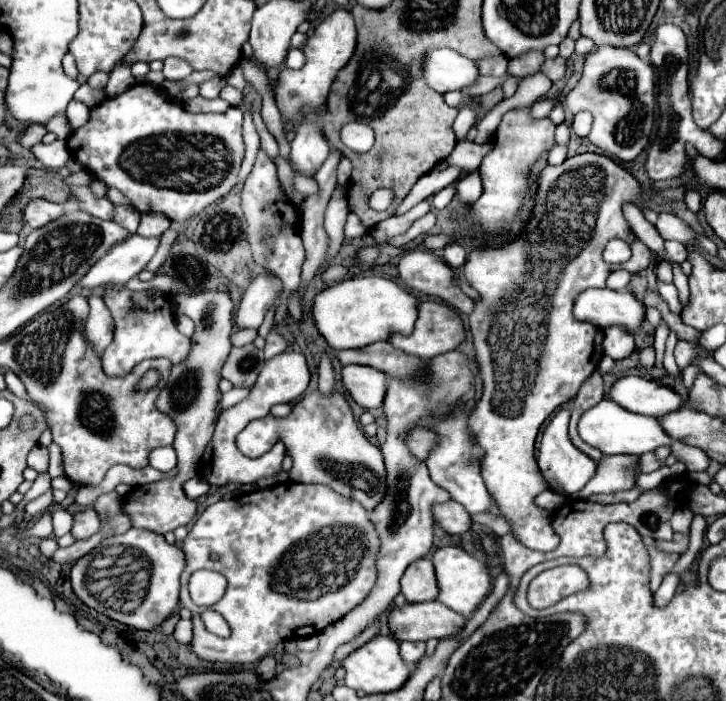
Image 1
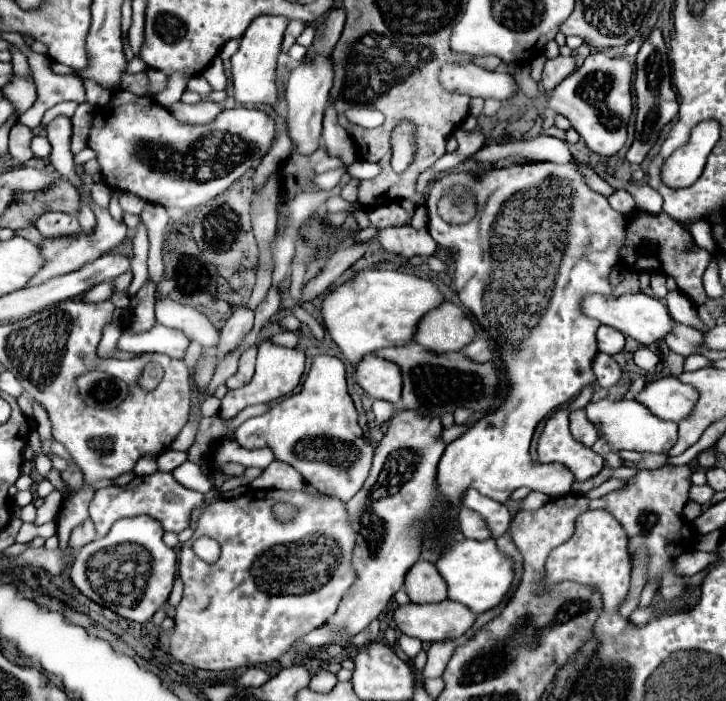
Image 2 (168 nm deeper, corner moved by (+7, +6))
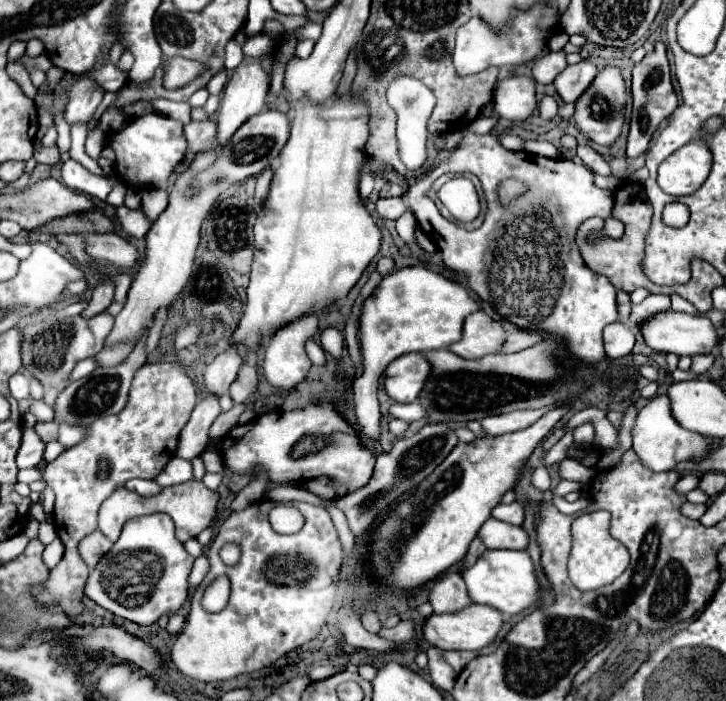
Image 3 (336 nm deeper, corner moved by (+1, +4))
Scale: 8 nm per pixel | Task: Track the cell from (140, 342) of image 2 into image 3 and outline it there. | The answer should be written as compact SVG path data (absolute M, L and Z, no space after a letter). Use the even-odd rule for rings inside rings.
M94 357L84 359L84 361L80 361L80 363L74 367L74 371L72 371L72 379L86 377L86 375L90 375L94 369L98 369L98 361L96 361Z

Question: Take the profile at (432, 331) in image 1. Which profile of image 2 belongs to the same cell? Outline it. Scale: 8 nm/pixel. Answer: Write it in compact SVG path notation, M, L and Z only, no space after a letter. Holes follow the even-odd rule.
M444 301L440 309L434 309L420 321L416 343L436 353L462 351L476 337L474 321L464 313L462 307Z

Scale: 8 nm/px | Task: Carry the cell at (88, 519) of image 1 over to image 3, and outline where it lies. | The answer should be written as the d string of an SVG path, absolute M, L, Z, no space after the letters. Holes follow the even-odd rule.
M92 531L90 535L86 535L86 539L82 539L82 543L78 545L78 551L82 555L82 559L86 561L86 565L90 569L96 567L96 563L100 561L100 557L110 551L112 547L112 541L106 539L100 531Z

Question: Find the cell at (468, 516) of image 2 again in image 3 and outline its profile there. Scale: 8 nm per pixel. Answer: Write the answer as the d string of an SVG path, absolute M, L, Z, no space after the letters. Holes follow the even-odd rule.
M494 517L484 521L478 537L488 549L526 549L528 545L528 535L522 527L502 523Z

